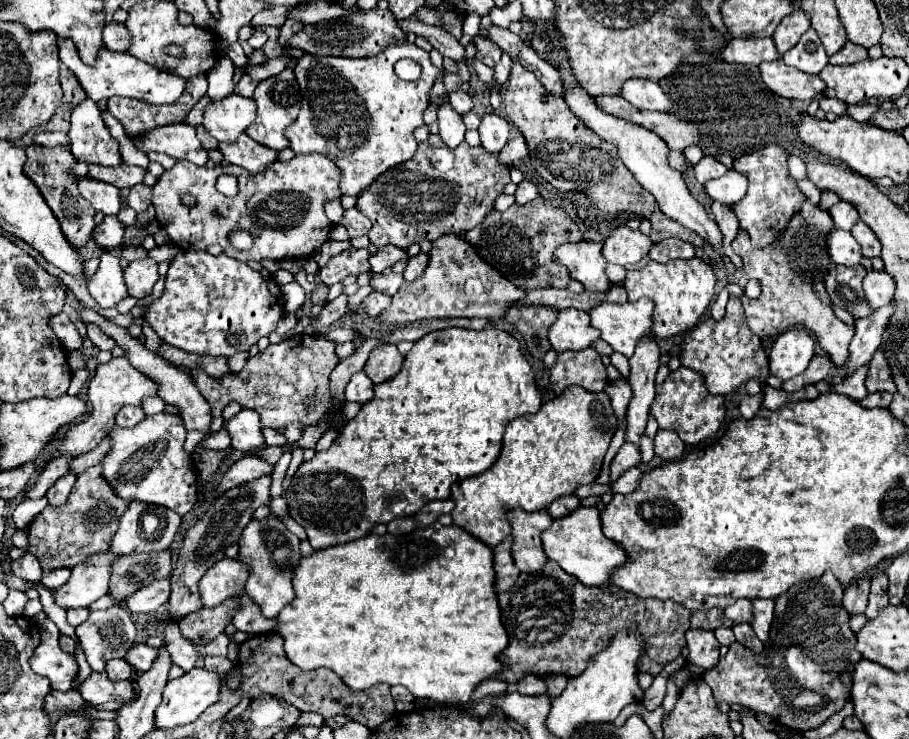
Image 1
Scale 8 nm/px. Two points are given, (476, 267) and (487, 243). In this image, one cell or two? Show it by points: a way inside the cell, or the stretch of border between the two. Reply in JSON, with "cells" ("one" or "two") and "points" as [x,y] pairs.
{"cells":"two","points":[[461,235],[474,246],[476,253],[479,253],[479,256],[486,260],[487,264],[496,268],[507,280],[513,283]]}

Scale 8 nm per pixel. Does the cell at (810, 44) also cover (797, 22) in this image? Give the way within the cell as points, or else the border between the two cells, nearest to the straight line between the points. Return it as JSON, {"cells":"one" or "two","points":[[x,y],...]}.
{"cells":"two","points":[[782,58],[785,52],[788,52],[793,46],[797,45],[801,36],[811,27]]}

